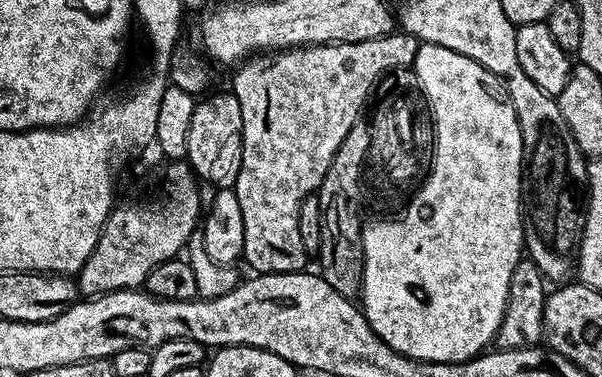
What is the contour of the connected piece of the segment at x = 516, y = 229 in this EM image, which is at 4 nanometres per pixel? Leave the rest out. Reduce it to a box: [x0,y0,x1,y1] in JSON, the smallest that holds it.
[359,44,525,361]

